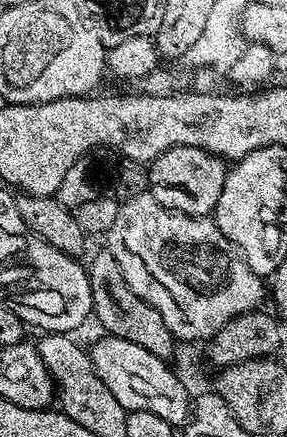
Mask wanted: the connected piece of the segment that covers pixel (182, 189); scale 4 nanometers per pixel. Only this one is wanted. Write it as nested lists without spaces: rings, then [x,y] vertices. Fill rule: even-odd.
[[[176,146],[164,150],[156,159],[149,161],[150,186],[148,191],[164,206],[185,216],[209,217],[216,202],[220,202],[220,190],[224,190],[224,178],[228,171],[227,161],[196,146]]]

